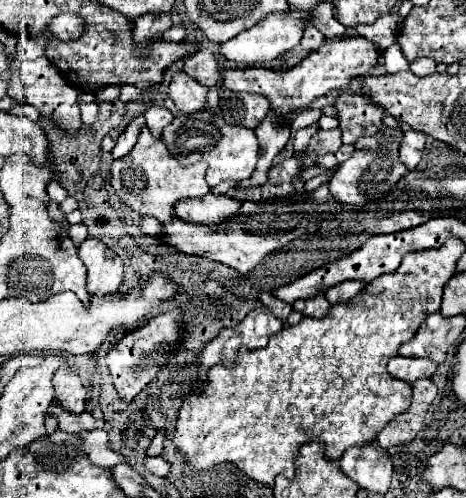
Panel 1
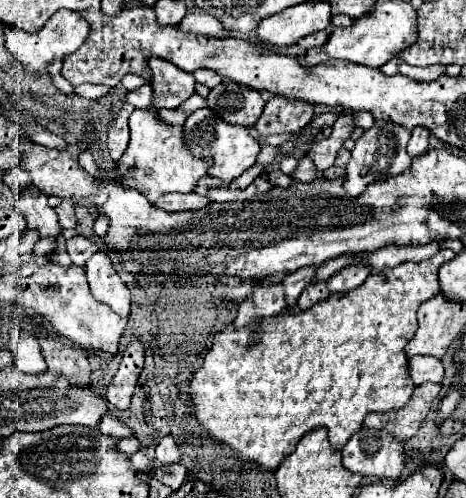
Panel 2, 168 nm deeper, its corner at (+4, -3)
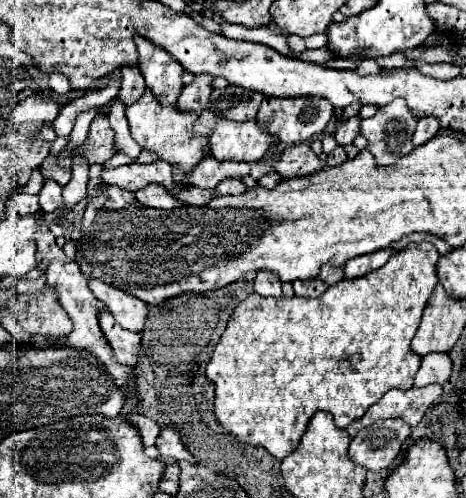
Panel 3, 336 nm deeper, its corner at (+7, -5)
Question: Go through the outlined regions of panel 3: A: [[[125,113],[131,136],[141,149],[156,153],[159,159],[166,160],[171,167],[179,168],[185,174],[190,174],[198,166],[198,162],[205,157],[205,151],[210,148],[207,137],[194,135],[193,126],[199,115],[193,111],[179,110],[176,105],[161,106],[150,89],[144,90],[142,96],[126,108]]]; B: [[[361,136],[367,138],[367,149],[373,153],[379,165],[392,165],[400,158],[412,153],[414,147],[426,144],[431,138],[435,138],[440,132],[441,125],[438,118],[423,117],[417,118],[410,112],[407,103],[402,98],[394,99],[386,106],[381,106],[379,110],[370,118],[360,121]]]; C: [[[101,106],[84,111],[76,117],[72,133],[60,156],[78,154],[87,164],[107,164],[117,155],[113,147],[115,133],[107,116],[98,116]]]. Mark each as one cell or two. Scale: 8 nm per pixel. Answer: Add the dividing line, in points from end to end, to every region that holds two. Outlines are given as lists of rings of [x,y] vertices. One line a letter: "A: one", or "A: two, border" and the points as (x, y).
A: one
B: two, border (419, 118), (411, 137), (414, 146)
C: two, border (95, 116), (89, 124), (87, 136), (73, 148), (73, 153)

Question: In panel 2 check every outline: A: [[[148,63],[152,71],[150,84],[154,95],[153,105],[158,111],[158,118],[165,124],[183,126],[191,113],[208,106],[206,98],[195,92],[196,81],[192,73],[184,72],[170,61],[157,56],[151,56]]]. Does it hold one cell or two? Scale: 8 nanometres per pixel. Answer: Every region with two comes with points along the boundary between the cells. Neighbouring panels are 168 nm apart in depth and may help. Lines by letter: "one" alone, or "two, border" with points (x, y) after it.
A: two, border (196, 93), (193, 93), (177, 107), (172, 109), (160, 107), (157, 110)

